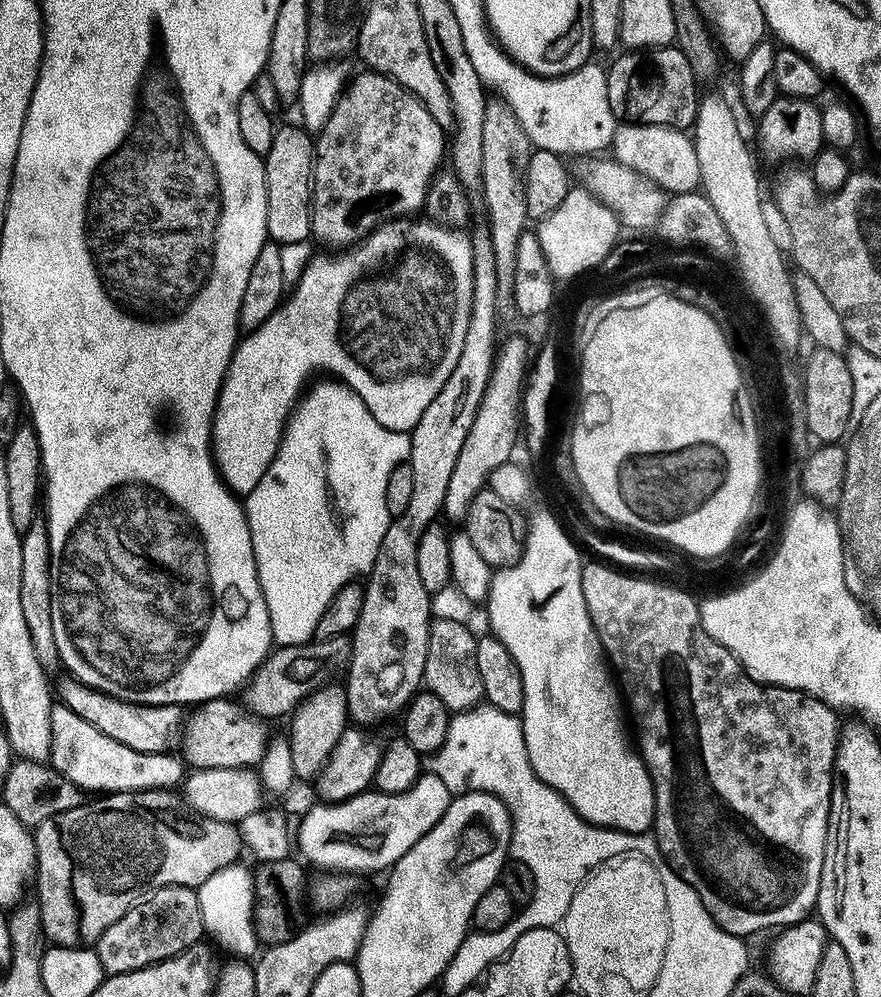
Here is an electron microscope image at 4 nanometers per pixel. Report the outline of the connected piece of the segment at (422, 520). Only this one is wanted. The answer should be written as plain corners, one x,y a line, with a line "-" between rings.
478,266
474,274
474,298
471,300
470,321
465,341
462,342
461,357
445,386
426,406
425,413
418,418
410,433
410,463
414,474
410,506
406,506
406,510
389,523
386,538
382,538
382,546
370,562
372,573
363,585
362,612
350,632
352,657
348,660
346,673
348,714
360,726
376,724
394,715
399,708
400,711
407,709
408,701
416,695
424,679
428,626
434,619
434,611
433,597
426,586
422,586
418,572
418,544
426,526
435,523
443,511
450,476
490,380
498,349
498,303
495,267

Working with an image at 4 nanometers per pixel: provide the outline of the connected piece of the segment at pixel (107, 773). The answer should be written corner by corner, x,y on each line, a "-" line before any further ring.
63,706
52,709
51,767
61,772
74,786
88,794
111,794
114,792
146,792
172,790
185,779
186,764
179,755
163,752
135,752
114,738
106,738
102,730
90,726
86,718
78,718
74,710

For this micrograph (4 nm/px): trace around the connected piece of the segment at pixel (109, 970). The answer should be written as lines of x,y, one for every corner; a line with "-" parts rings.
168,884
128,908
126,914
96,940
94,950
105,973
117,976
174,958
179,952
201,943
205,936
197,889

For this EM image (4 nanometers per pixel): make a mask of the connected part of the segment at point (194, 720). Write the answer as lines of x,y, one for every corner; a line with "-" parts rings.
228,698
218,700
206,700
195,709
196,712
187,717
186,731
182,736
184,752
182,756
193,769
198,768
250,768
255,769
263,758
264,751
268,746
270,732
263,719
253,716
251,712
245,710
239,703
231,704
233,701

